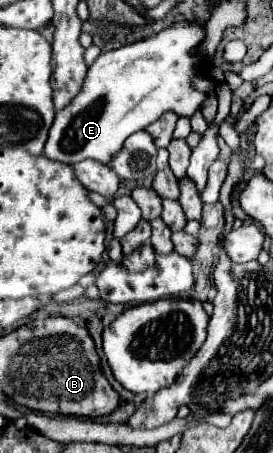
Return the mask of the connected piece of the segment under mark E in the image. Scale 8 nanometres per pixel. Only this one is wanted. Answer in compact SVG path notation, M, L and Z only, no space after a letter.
M196 19L174 21L158 35L102 53L88 69L84 89L68 107L56 113L44 155L62 163L78 163L84 159L108 163L128 135L146 129L164 111L174 111L178 117L194 115L207 99L206 93L198 93L190 85L196 67L190 51L202 39L204 27Z

